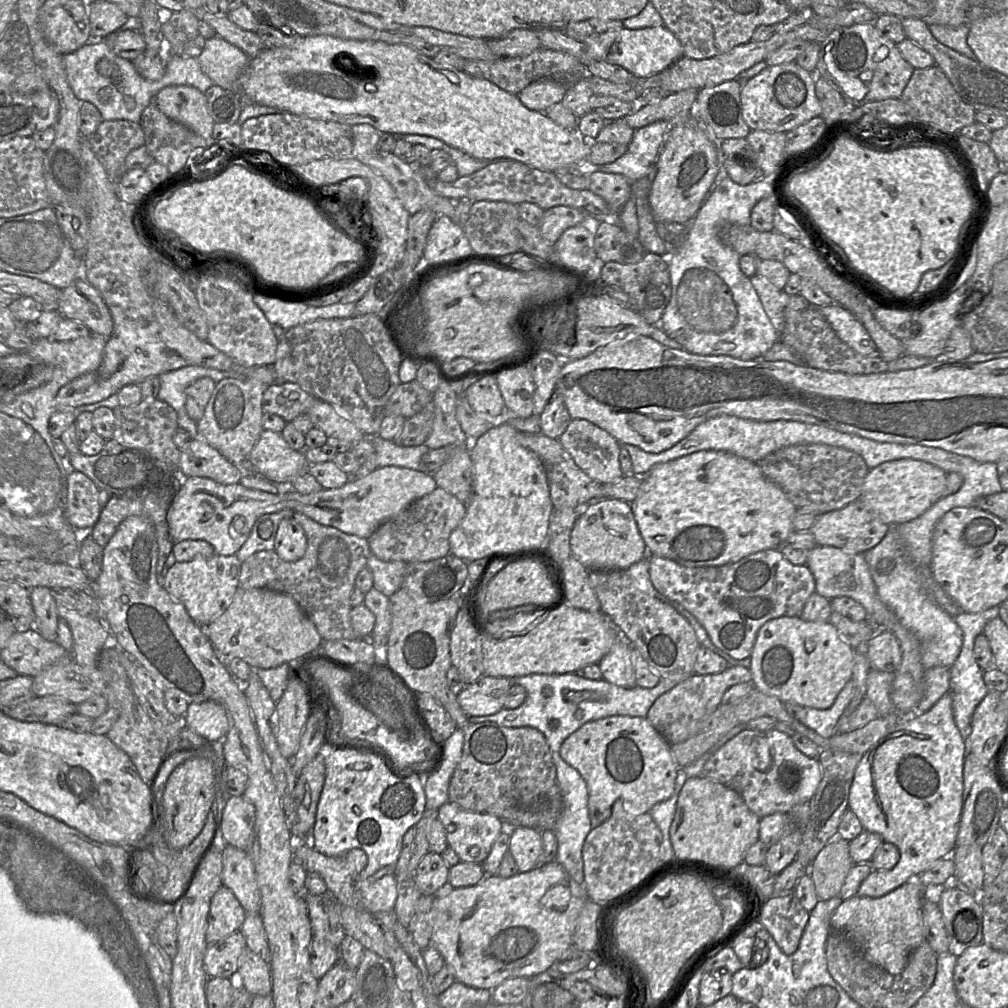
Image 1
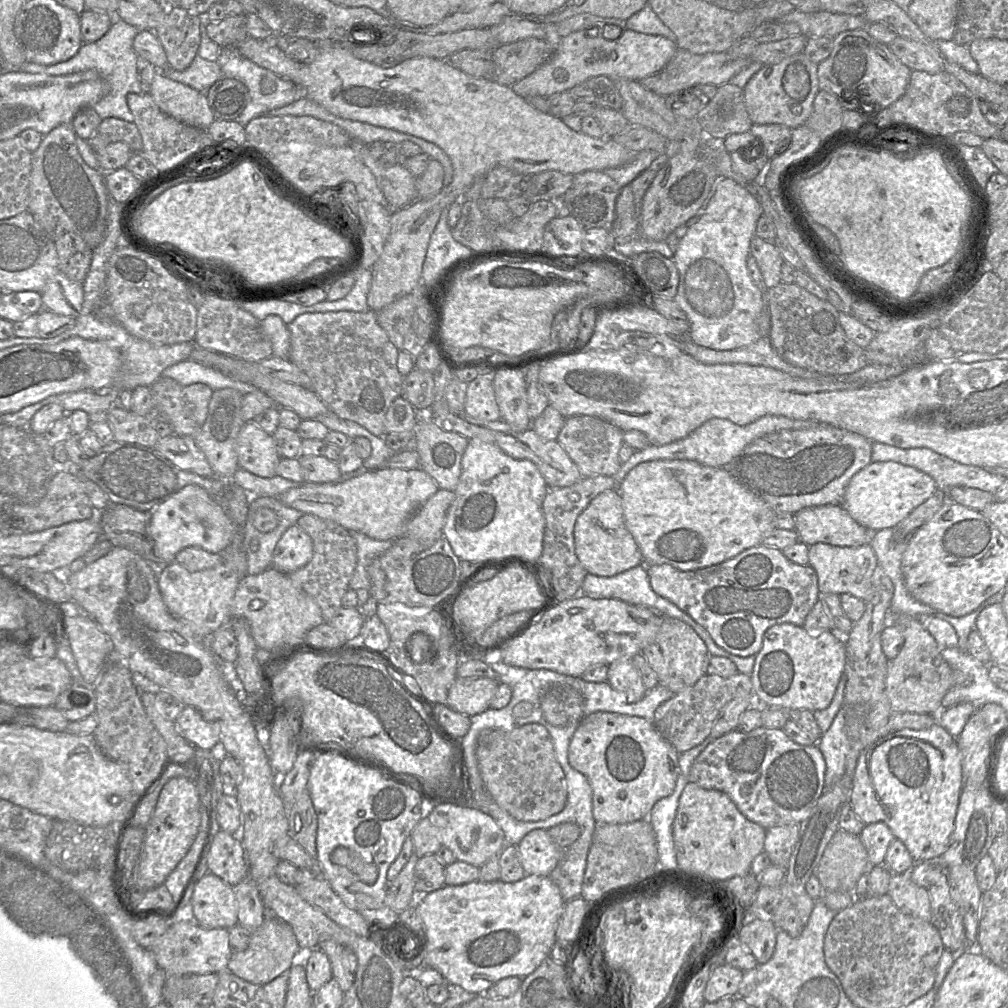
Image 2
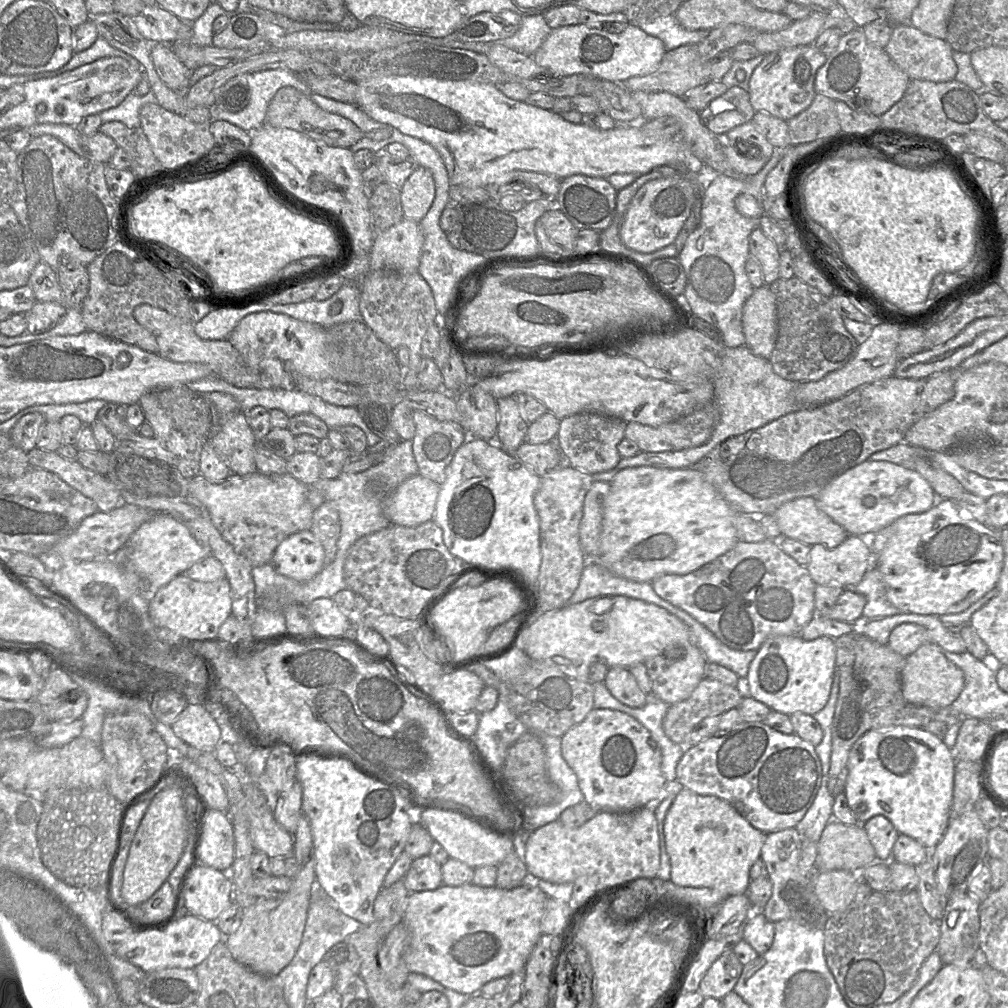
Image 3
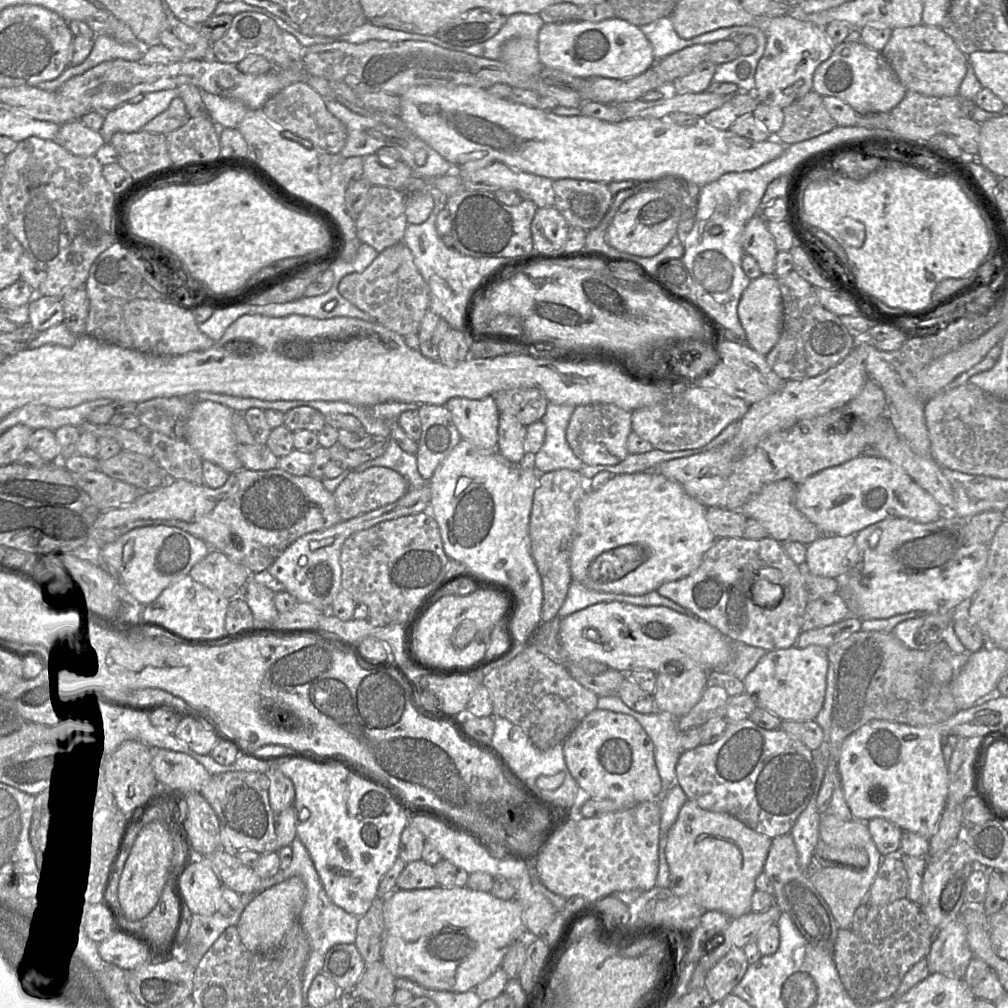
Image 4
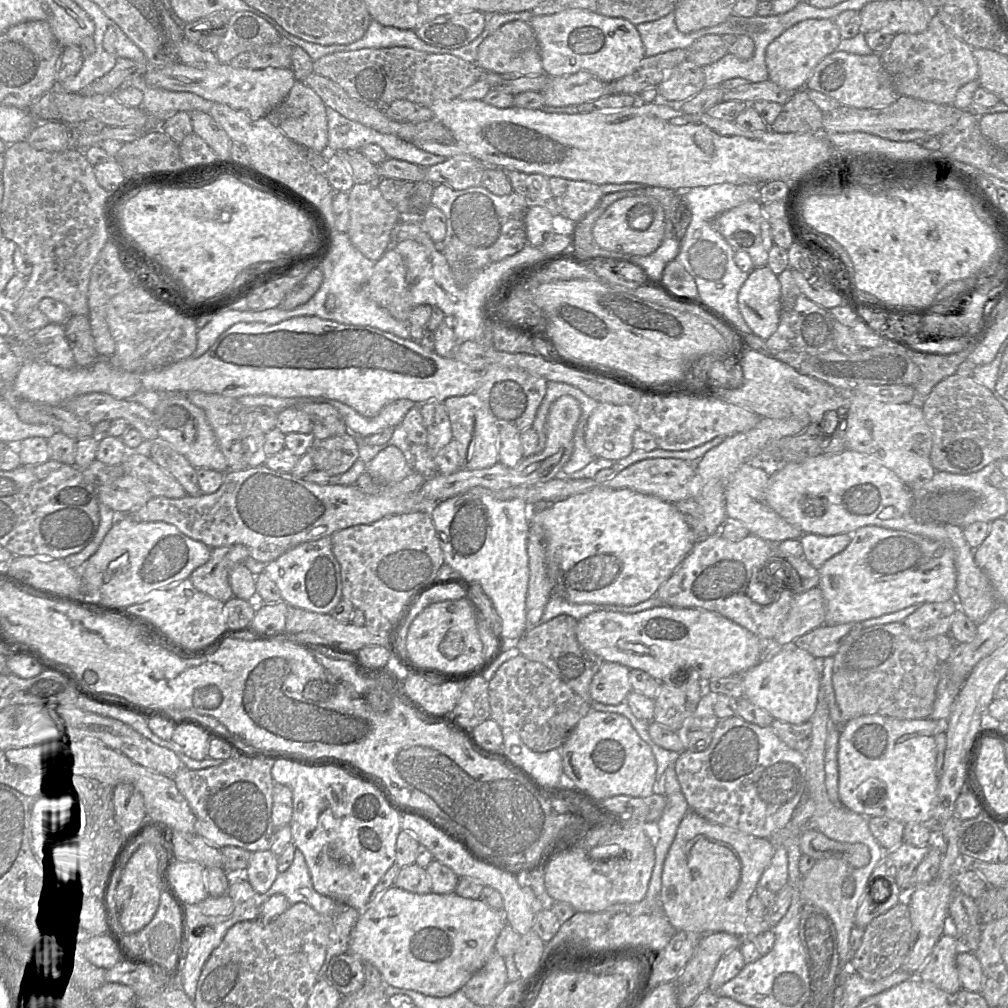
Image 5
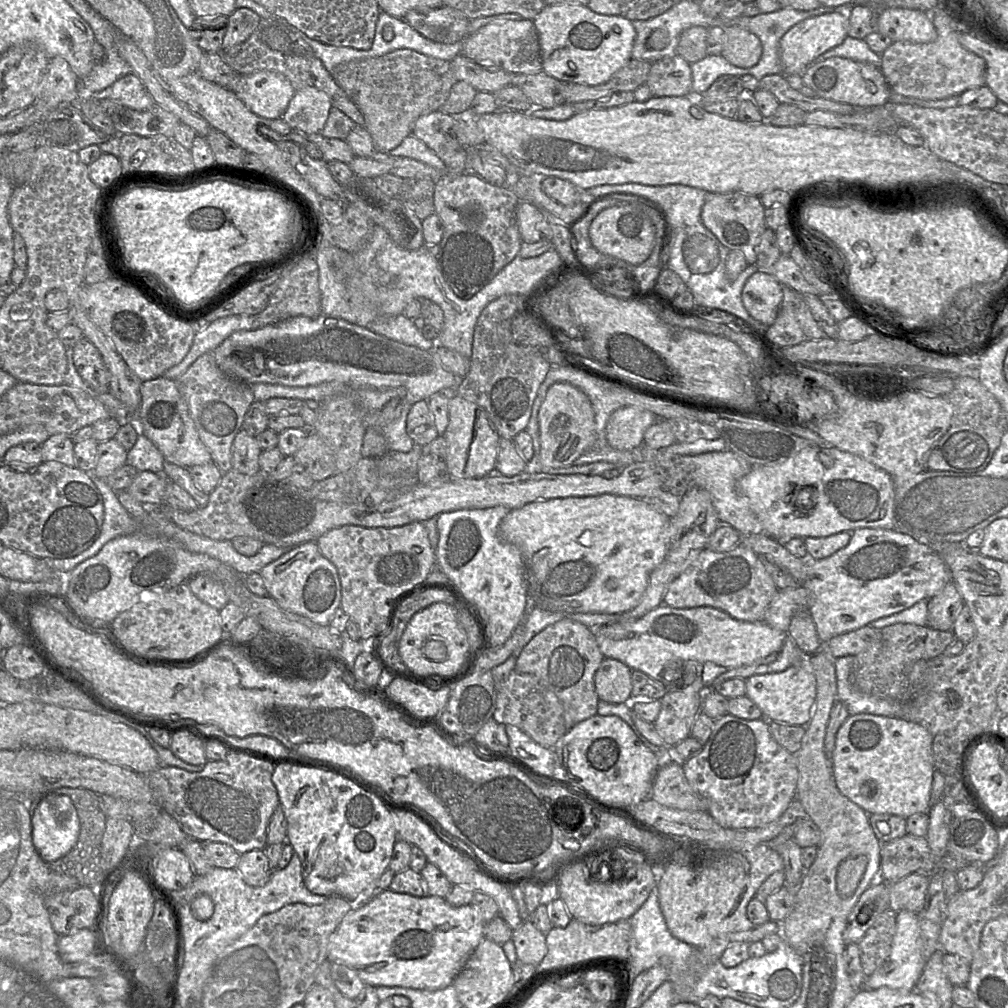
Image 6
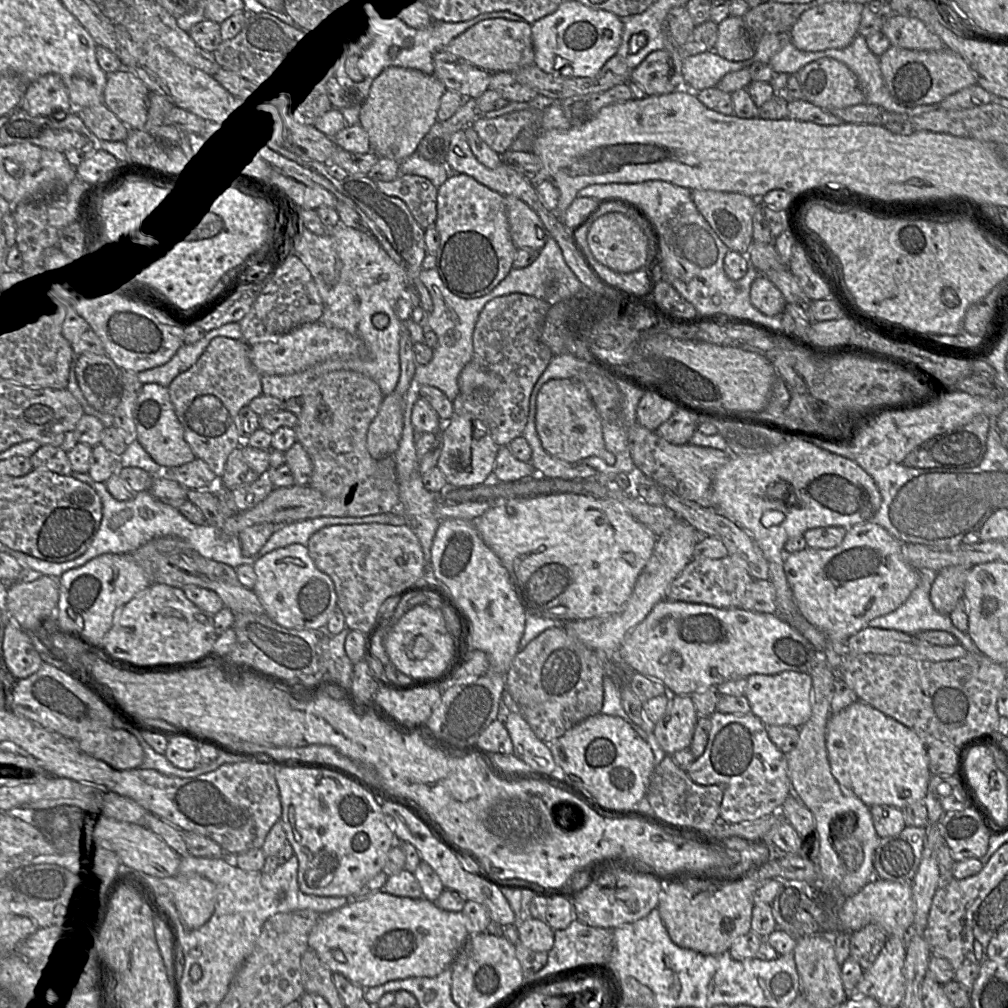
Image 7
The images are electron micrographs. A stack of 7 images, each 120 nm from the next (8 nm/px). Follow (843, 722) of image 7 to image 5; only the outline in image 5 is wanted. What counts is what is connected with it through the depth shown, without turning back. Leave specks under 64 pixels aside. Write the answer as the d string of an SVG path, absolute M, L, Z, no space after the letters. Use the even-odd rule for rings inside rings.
M865 715L846 722L838 742L838 794L842 805L866 817L928 824L939 784L935 737L947 729L948 719Z

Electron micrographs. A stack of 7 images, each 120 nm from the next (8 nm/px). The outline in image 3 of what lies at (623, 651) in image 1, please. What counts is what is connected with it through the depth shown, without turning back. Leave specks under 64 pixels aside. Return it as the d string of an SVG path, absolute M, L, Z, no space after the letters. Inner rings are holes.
M610 667L603 681L609 692L622 704L631 708L642 708L649 701L630 670L625 667Z

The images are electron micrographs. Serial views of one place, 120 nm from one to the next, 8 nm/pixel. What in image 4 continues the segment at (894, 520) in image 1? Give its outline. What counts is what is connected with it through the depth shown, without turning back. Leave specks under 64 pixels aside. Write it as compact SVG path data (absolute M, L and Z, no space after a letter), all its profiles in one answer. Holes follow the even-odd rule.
M865 454L808 477L797 486L794 504L823 535L856 535L872 524L893 517L907 518L918 523L930 523L946 514L931 494L920 487L899 465L878 455Z

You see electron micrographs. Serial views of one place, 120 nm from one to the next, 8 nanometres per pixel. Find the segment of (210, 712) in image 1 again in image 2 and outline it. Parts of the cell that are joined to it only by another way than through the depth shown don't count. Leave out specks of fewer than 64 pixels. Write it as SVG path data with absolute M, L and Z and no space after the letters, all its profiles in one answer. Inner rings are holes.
M190 705L184 707L175 724L180 734L197 748L212 750L220 741L218 725L206 720Z

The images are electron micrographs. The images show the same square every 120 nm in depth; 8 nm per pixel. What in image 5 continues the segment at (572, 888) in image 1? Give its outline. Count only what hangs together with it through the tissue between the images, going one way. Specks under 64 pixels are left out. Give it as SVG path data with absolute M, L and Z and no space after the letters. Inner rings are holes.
M394 885L359 912L350 933L348 952L362 963L372 964L385 985L433 997L447 997L460 990L485 965L495 950L499 933L507 924L503 909L496 910L481 899L464 898L455 892L416 894Z

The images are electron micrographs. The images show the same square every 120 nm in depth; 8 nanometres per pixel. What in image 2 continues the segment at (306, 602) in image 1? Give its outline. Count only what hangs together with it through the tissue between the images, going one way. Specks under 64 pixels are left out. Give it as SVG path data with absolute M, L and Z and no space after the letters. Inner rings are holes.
M304 514L297 520L313 541L313 557L304 567L286 573L289 578L317 602L324 623L328 624L342 607L341 600L349 589L349 581L357 565L357 545L349 531L338 523Z

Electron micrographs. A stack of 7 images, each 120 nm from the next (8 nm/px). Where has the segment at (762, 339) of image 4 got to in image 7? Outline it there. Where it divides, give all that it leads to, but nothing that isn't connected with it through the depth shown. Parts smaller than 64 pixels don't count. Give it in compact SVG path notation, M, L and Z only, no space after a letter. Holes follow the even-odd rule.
M759 274L752 282L750 301L766 316L781 314L786 306L786 300L781 291L764 274Z

